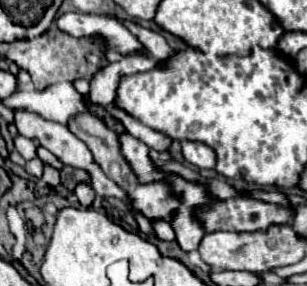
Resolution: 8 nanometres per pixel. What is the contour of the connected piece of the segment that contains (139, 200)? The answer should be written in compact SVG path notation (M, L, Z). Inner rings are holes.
M166 183L138 185L134 191L128 191L128 195L134 201L134 207L148 219L170 221L172 211L176 209L176 199Z

